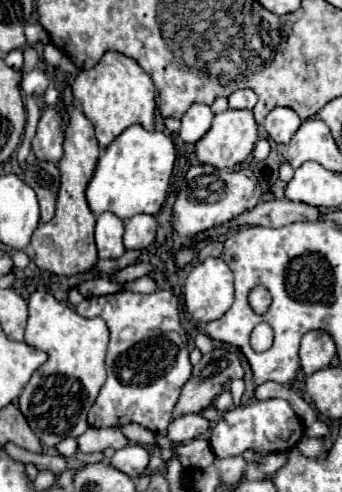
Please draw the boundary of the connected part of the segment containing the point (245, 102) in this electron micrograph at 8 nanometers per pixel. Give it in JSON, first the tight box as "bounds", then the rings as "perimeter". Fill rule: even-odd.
{"bounds":[229,90,257,108],"perimeter":[[[237,90],[229,96],[229,108],[249,108],[257,104],[257,94],[253,90]]]}

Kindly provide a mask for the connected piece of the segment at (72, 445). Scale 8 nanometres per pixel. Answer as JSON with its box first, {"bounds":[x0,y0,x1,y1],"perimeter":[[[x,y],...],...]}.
{"bounds":[57,438,77,458],"perimeter":[[[65,438],[65,440],[61,440],[59,444],[57,444],[57,450],[59,450],[59,454],[63,454],[65,458],[69,458],[69,456],[75,456],[75,452],[77,452],[77,438]]]}

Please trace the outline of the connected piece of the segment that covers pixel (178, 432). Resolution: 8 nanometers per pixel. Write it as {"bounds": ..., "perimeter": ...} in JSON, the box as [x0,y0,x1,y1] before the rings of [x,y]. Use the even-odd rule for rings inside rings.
{"bounds":[167,414,211,444],"perimeter":[[[187,414],[177,420],[171,420],[171,424],[167,428],[167,436],[175,444],[183,444],[183,442],[189,442],[193,438],[207,434],[209,426],[211,426],[211,422],[203,414]]]}

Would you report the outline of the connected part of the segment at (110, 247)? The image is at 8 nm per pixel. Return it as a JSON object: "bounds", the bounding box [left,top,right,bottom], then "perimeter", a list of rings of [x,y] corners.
{"bounds":[95,212,123,260],"perimeter":[[[103,212],[97,218],[95,226],[95,242],[99,250],[99,258],[109,260],[109,258],[119,258],[123,256],[123,220],[115,216],[113,212]]]}

